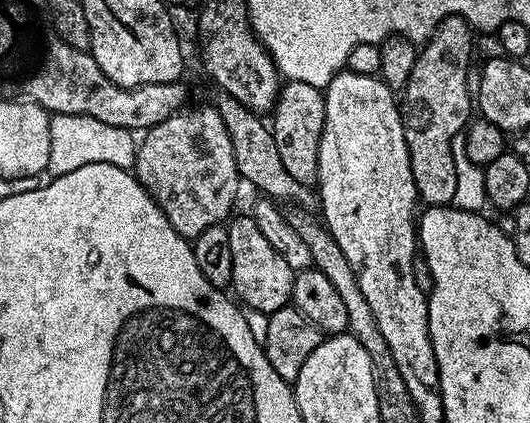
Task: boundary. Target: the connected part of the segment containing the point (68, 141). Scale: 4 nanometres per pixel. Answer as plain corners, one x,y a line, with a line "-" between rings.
55,114
50,120
50,135
52,152
48,152
46,170
51,175
76,172
76,168
84,168
84,164
116,164
116,168
125,170
133,167
136,138
131,131
124,128
103,124
101,120
92,120
92,116

